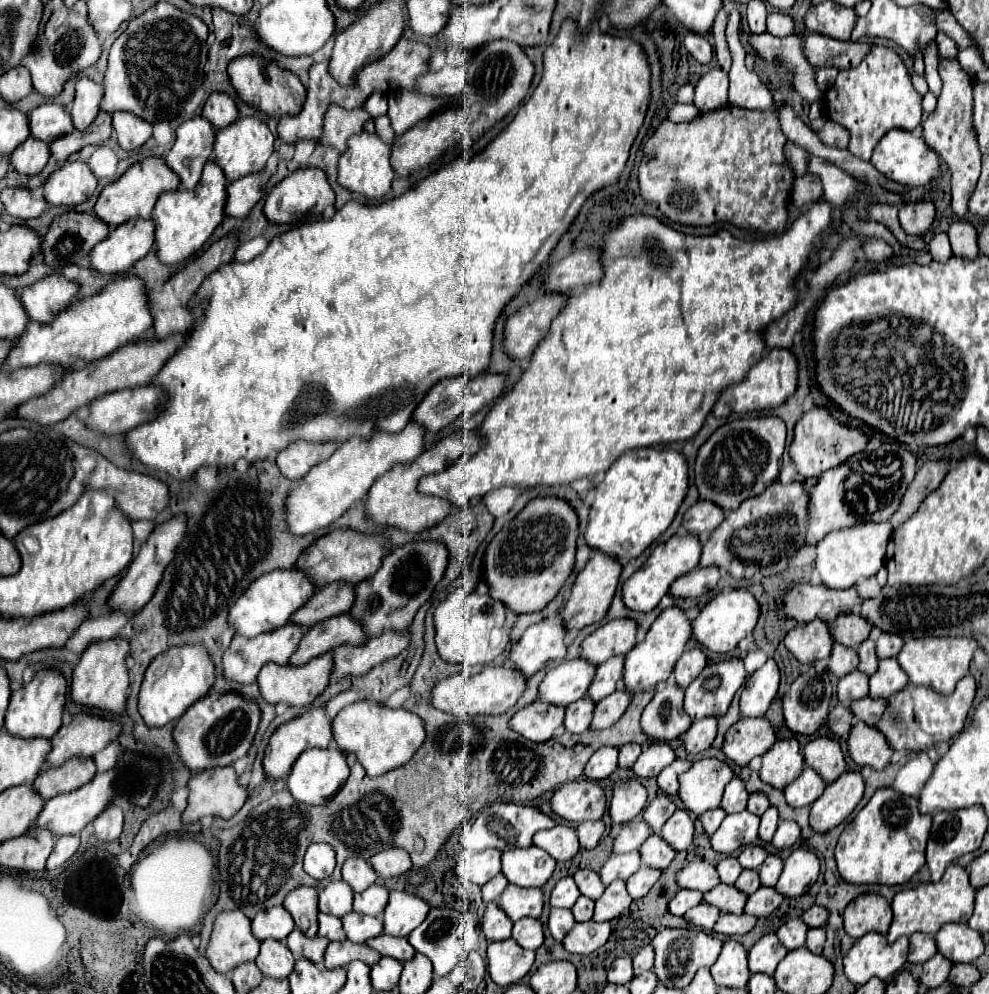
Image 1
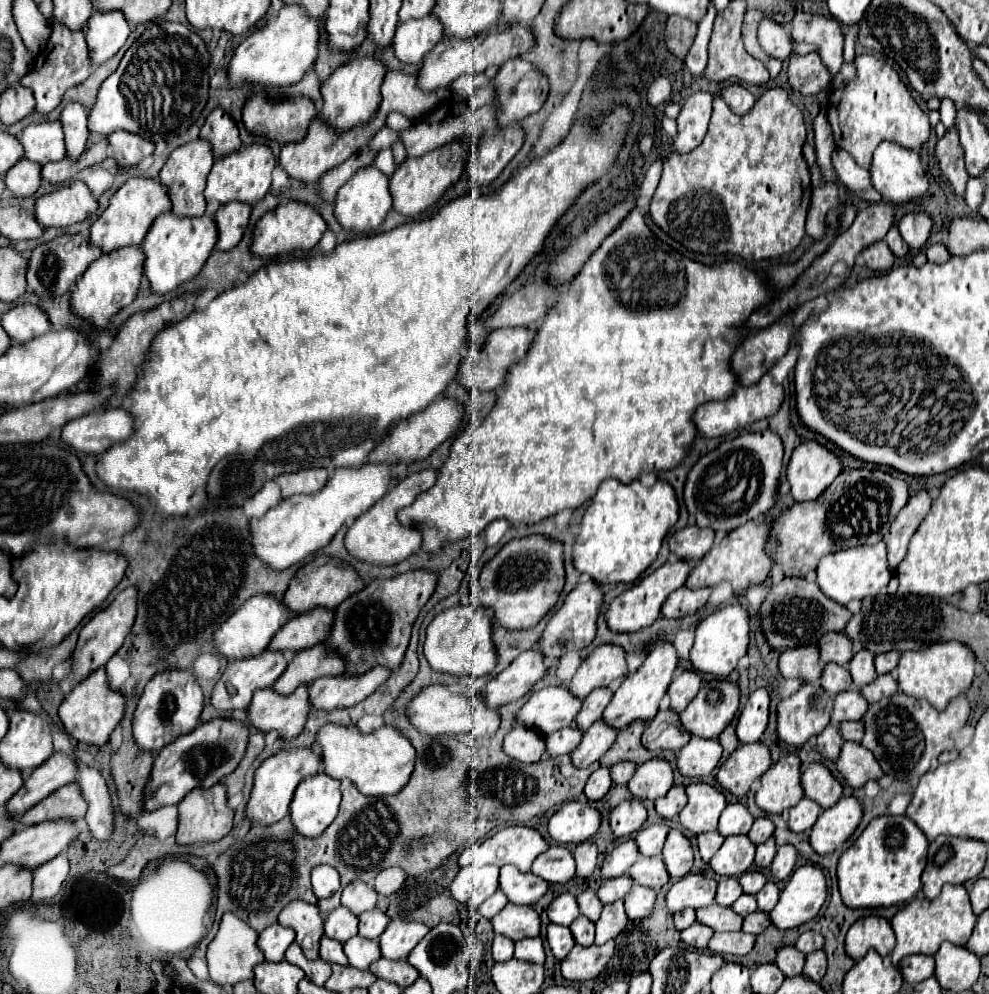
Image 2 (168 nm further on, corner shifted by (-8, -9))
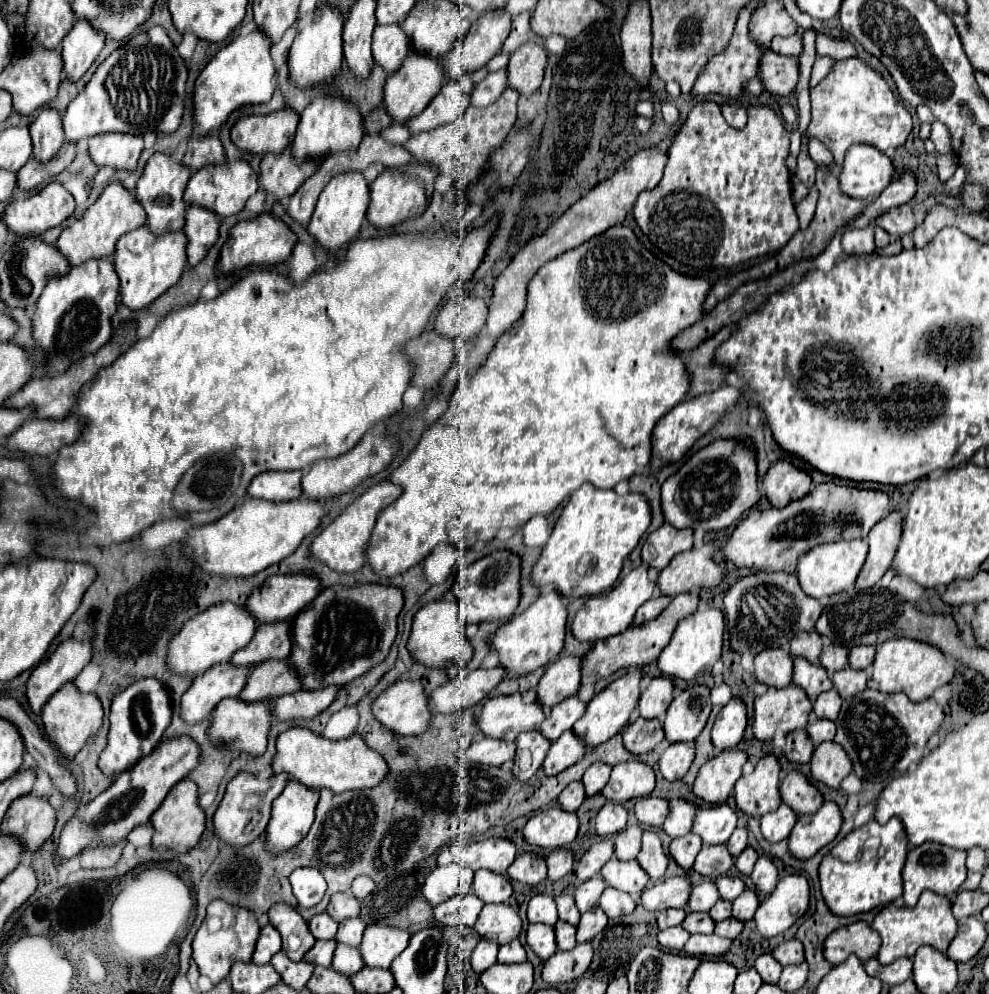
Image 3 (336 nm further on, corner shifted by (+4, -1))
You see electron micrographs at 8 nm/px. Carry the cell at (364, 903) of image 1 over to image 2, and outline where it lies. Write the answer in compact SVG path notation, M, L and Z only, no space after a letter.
M380 909L368 911L366 915L360 915L358 919L360 919L358 935L366 937L366 939L378 939L388 925L388 919L386 919L386 915L382 915Z

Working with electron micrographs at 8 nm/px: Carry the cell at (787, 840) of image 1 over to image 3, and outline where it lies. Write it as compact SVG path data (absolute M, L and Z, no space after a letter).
M762 855L756 865L754 865L754 871L750 875L750 879L754 881L756 889L764 895L770 895L778 883L778 869L774 865L774 861L766 855Z

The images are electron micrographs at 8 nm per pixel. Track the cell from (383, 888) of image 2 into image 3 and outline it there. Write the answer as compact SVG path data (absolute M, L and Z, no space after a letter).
M360 875L352 883L352 895L358 899L364 899L366 895L370 895L372 889L374 889L374 881L368 875Z

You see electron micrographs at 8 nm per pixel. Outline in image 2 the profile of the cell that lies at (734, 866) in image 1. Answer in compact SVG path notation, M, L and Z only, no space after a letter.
M720 879L714 903L722 907L730 907L740 895L742 895L742 889L738 887L738 879Z

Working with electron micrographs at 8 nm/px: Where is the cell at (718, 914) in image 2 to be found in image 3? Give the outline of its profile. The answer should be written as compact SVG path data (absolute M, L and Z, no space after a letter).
M688 913L686 919L682 921L682 927L688 933L712 933L716 923L708 913Z

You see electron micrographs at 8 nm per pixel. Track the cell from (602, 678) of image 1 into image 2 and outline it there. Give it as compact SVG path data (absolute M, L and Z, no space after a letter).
M600 687L598 691L592 691L584 701L582 701L582 709L578 711L574 725L580 731L586 731L594 721L598 721L602 717L602 711L606 709L606 705L612 699L612 691L606 687Z

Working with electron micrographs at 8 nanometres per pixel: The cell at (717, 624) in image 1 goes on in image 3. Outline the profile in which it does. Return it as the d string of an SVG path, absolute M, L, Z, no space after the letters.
M708 607L706 611L696 611L678 623L672 641L664 647L662 655L658 657L658 667L668 677L680 677L690 681L702 673L712 671L714 663L722 655L722 647L724 647L724 615L720 609Z

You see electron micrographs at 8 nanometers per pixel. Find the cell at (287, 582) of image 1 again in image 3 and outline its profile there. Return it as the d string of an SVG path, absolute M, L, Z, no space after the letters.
M218 603L214 607L208 607L194 619L186 621L180 633L170 641L168 647L168 667L172 673L180 675L198 675L210 669L216 663L228 663L232 655L246 647L256 631L254 619L250 619L250 613L244 611L242 605L236 603Z

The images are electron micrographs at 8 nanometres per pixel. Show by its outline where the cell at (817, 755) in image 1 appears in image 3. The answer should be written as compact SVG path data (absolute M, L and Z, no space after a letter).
M798 769L790 771L780 783L782 801L786 801L798 815L814 813L822 805L822 793L806 779L806 775Z

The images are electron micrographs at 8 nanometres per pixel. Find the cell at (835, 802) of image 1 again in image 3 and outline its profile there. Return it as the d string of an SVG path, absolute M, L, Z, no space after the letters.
M824 801L814 815L800 815L794 825L788 845L798 859L812 857L818 849L836 839L842 825L842 811L834 801Z

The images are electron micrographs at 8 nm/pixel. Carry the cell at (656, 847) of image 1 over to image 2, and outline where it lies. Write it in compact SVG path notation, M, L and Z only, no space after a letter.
M640 857L626 873L636 885L644 885L650 887L654 891L660 891L662 885L666 885L670 881L670 877L666 875L666 867L662 867L662 857L654 857L654 859L646 859Z

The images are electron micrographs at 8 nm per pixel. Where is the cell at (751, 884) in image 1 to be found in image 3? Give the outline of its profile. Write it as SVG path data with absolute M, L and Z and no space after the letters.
M720 899L712 911L710 911L710 917L714 921L722 921L722 919L728 919L730 917L730 911L732 911L732 903L726 903L726 899Z

